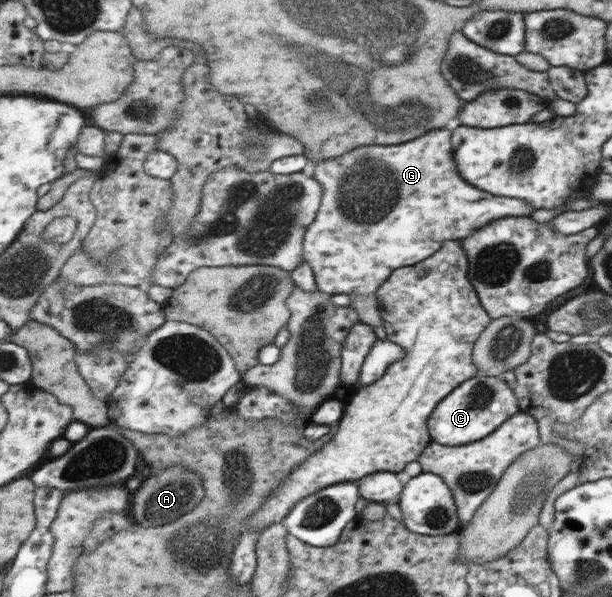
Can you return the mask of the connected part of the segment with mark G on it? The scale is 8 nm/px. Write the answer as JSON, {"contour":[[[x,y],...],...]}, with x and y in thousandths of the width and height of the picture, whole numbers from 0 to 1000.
{"contour":[[[730,213],[658,241],[587,245],[554,265],[518,270],[511,291],[528,305],[528,352],[520,352],[521,372],[500,385],[502,442],[511,452],[520,487],[538,494],[614,492],[642,452],[688,441],[727,405],[763,399],[815,365],[864,363],[874,353],[856,335],[809,328],[763,305],[750,288],[739,251],[739,218]]]}

